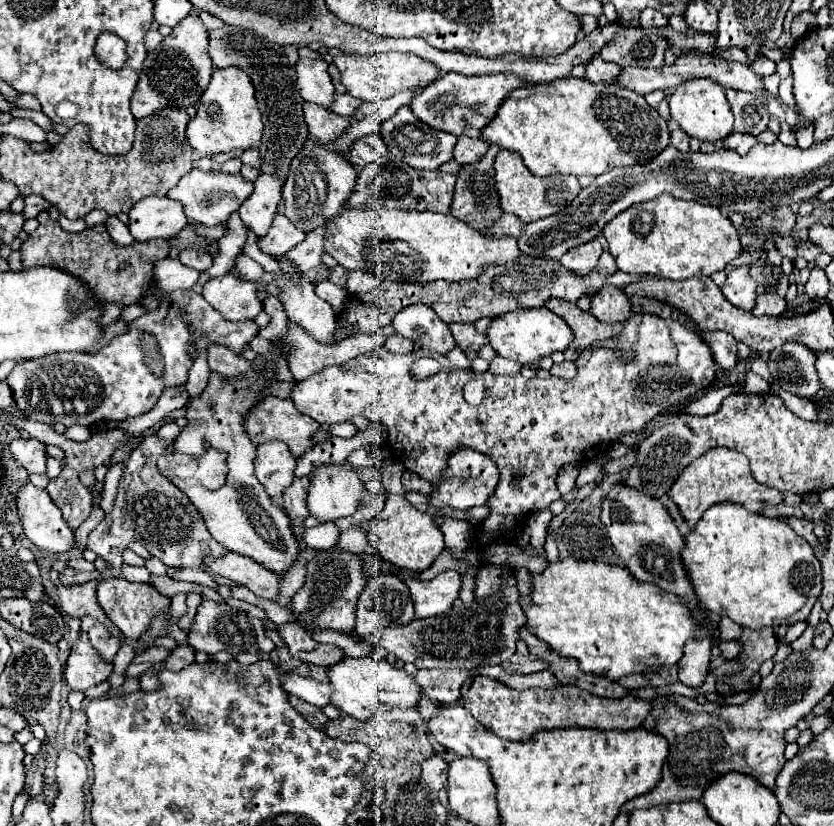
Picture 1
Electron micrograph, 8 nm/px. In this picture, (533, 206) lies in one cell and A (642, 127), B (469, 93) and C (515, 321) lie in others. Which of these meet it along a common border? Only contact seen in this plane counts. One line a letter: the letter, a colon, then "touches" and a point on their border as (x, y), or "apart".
A: touches (530, 170)
B: apart
C: apart

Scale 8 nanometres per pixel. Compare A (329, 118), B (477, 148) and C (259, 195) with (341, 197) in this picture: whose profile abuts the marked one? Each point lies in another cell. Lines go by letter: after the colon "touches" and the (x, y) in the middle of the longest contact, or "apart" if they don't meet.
A: touches (316, 139)
B: apart
C: touches (281, 191)

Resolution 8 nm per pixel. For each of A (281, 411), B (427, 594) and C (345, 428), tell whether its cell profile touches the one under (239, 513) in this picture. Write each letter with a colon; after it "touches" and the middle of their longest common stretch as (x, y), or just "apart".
A: touches (245, 423)
B: apart
C: apart

